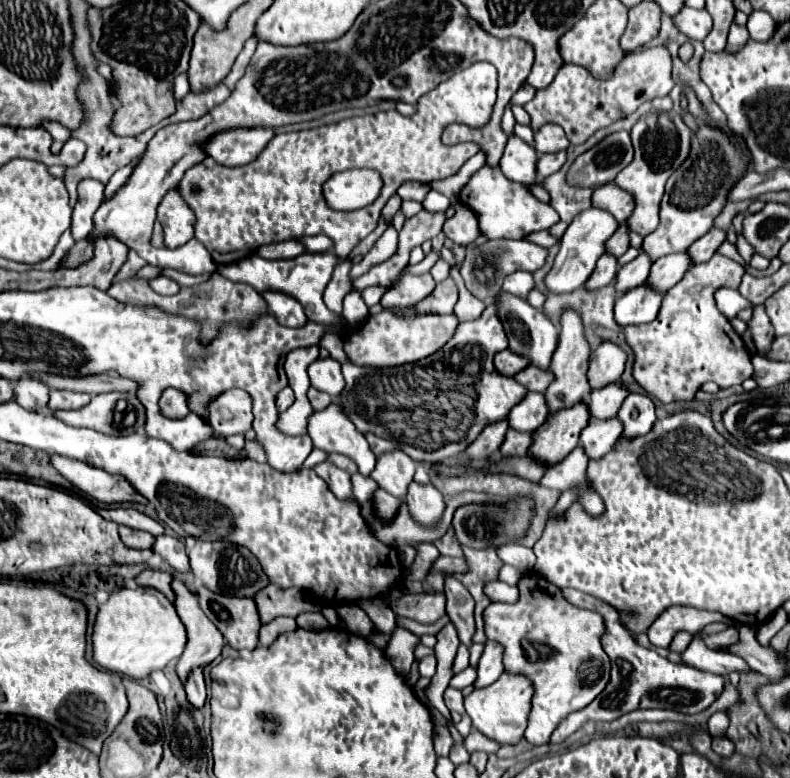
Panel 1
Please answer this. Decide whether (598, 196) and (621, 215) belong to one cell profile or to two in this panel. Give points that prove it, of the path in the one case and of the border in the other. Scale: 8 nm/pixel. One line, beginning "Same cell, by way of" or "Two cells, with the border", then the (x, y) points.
Same cell, by way of (613, 200)

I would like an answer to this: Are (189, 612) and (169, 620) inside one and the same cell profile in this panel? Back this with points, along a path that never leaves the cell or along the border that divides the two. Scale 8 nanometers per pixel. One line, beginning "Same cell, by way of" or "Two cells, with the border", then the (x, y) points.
Two cells, with the border (174, 602), (177, 613), (181, 621), (183, 621), (188, 635), (186, 649), (179, 659)

